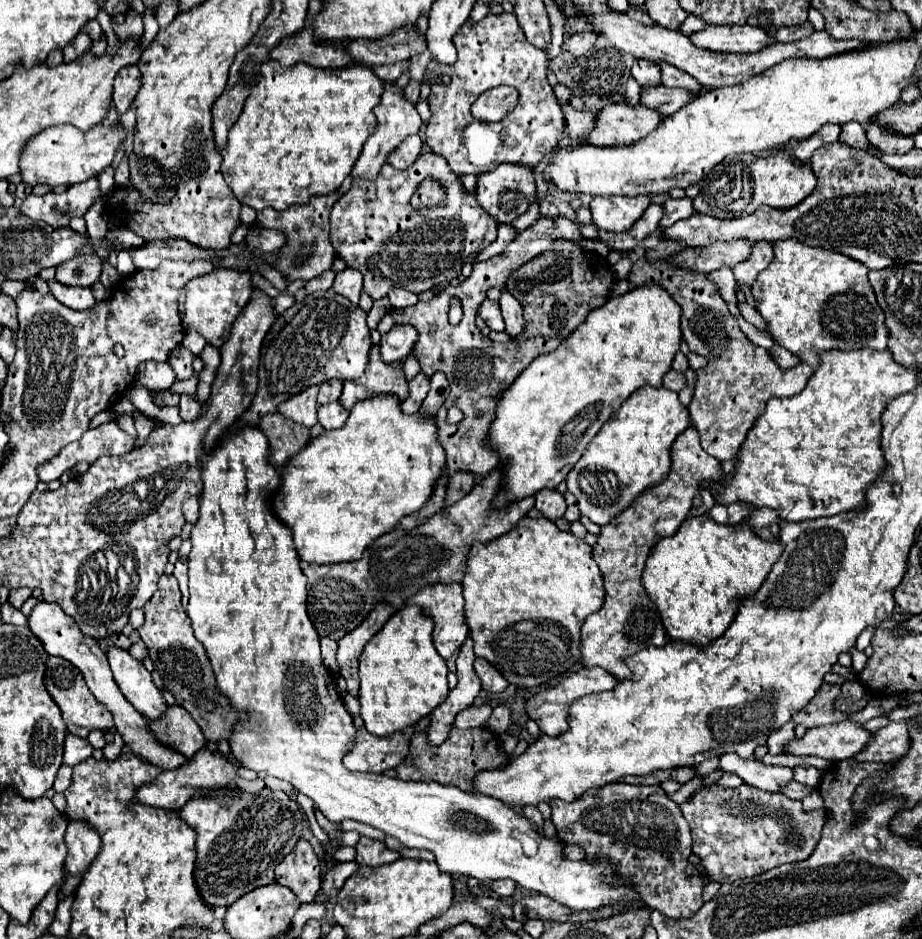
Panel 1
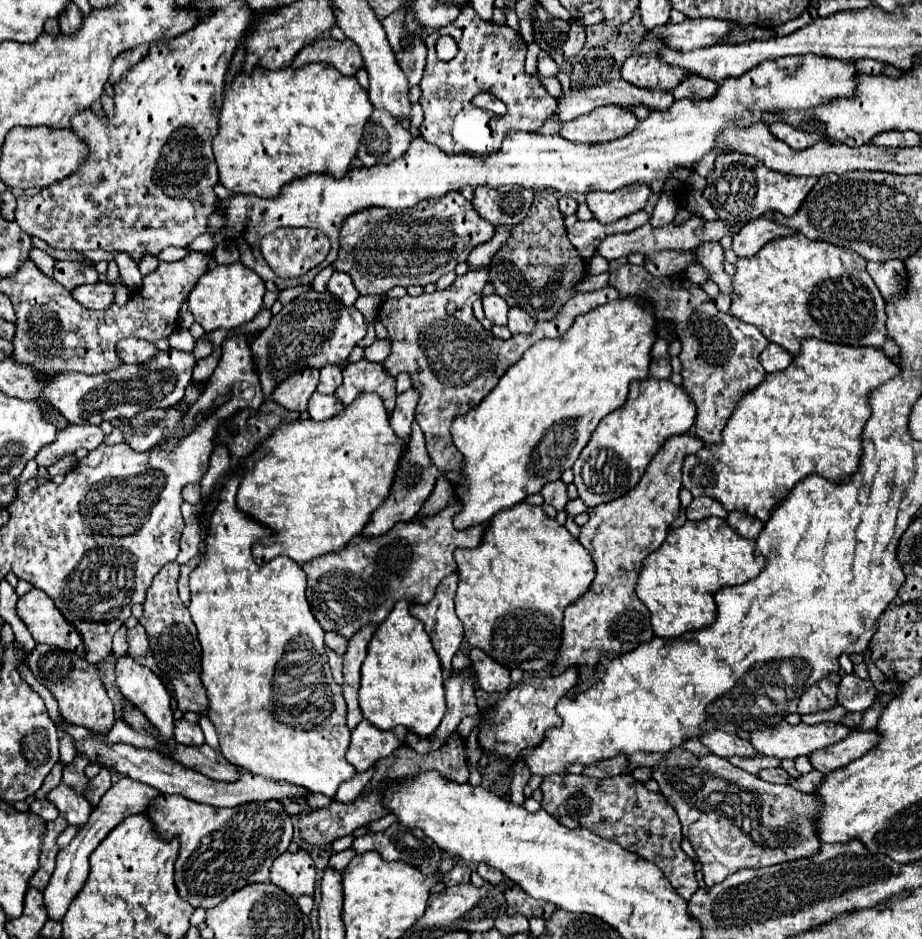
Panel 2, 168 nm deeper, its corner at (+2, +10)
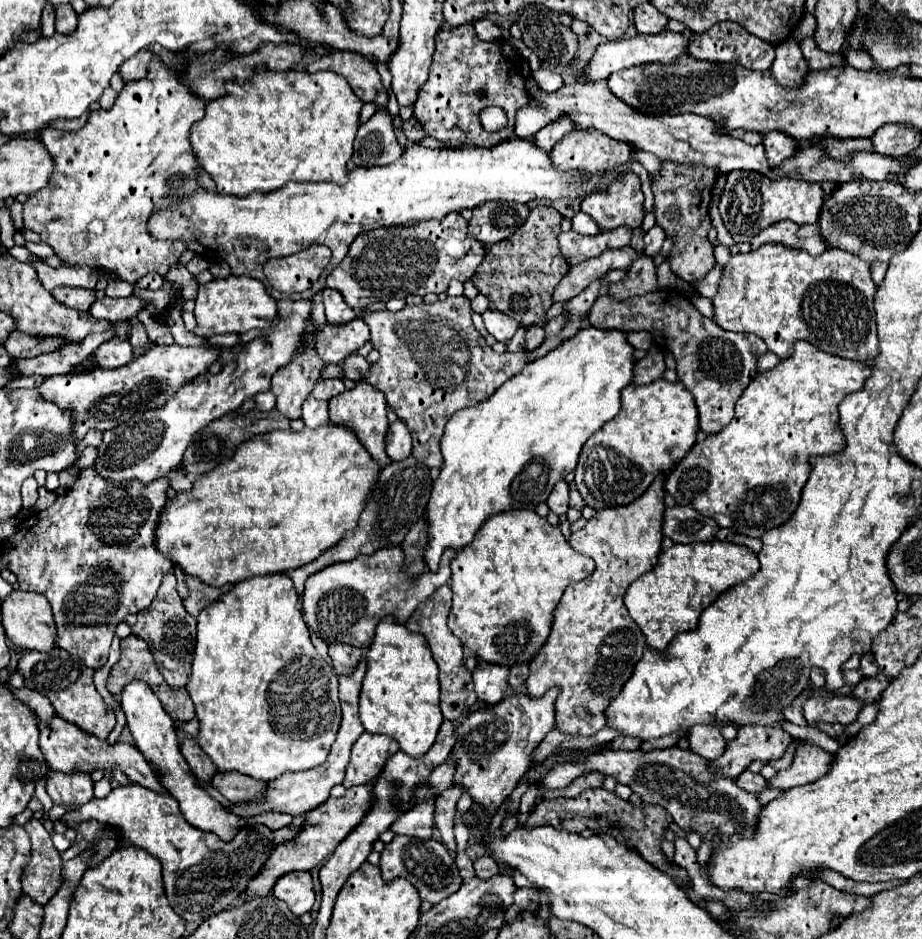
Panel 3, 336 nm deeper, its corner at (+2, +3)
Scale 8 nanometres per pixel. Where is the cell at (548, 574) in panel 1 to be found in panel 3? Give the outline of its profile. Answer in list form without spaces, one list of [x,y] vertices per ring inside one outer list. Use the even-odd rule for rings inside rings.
[[[512,510],[494,514],[484,522],[484,528],[476,534],[476,540],[462,548],[452,560],[450,588],[454,592],[452,612],[448,614],[448,628],[460,638],[462,646],[474,652],[478,658],[500,664],[528,664],[546,642],[552,628],[552,612],[560,602],[564,590],[588,578],[594,572],[594,560],[574,552],[560,528],[550,526],[546,518],[540,518],[534,510]]]

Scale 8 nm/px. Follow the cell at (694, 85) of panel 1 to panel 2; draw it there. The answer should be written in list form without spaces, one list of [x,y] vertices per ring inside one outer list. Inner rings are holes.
[[[688,75],[680,85],[672,89],[674,99],[708,99],[714,95],[718,83],[704,79],[700,75]]]

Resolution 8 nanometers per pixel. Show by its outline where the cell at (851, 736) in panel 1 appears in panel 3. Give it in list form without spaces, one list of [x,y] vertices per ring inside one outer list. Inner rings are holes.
[[[748,724],[748,728],[738,728],[736,738],[730,740],[728,748],[724,750],[724,756],[710,760],[712,772],[736,778],[754,760],[772,762],[780,758],[784,750],[790,746],[790,742],[790,734],[786,734],[780,728]]]

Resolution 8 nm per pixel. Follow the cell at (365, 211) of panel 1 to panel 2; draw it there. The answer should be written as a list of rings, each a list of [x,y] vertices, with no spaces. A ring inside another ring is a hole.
[[[446,193],[444,197],[420,201],[420,205],[414,205],[412,209],[404,209],[404,211],[380,209],[380,207],[362,209],[360,213],[352,213],[342,221],[340,251],[332,267],[336,271],[348,273],[356,289],[360,291],[360,295],[386,295],[396,285],[424,287],[426,283],[436,283],[442,275],[456,269],[454,263],[466,261],[470,251],[476,245],[490,241],[492,235],[494,235],[494,227],[488,225],[488,221],[484,221],[484,217],[476,213],[472,203],[466,201],[462,193]]]

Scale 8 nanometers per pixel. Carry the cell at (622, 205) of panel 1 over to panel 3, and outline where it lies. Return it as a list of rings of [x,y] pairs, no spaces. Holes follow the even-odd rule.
[[[632,168],[620,172],[604,192],[590,192],[582,200],[582,212],[594,218],[600,230],[612,228],[638,228],[642,224],[644,194],[640,190],[640,178]]]

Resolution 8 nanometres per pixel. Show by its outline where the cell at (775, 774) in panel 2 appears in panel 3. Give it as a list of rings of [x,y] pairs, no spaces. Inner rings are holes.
[[[744,770],[738,778],[736,778],[736,784],[740,784],[740,788],[744,788],[746,792],[752,792],[752,794],[758,794],[766,788],[766,780],[762,774],[754,774],[750,770]]]

